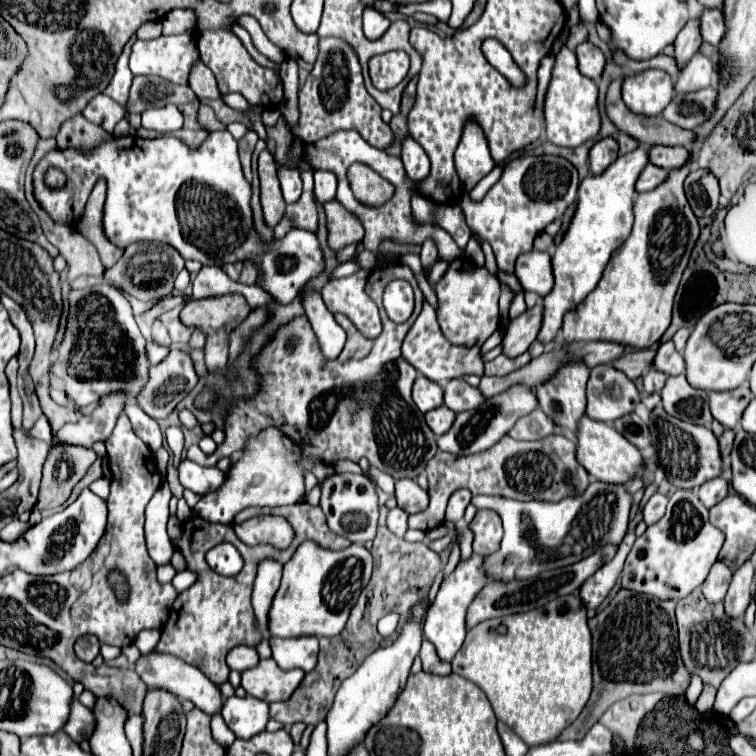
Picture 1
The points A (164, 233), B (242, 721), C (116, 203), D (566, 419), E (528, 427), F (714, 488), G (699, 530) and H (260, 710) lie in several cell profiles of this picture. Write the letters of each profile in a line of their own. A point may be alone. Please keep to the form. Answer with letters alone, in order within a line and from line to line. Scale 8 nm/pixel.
A C
B H
D
E
F
G

